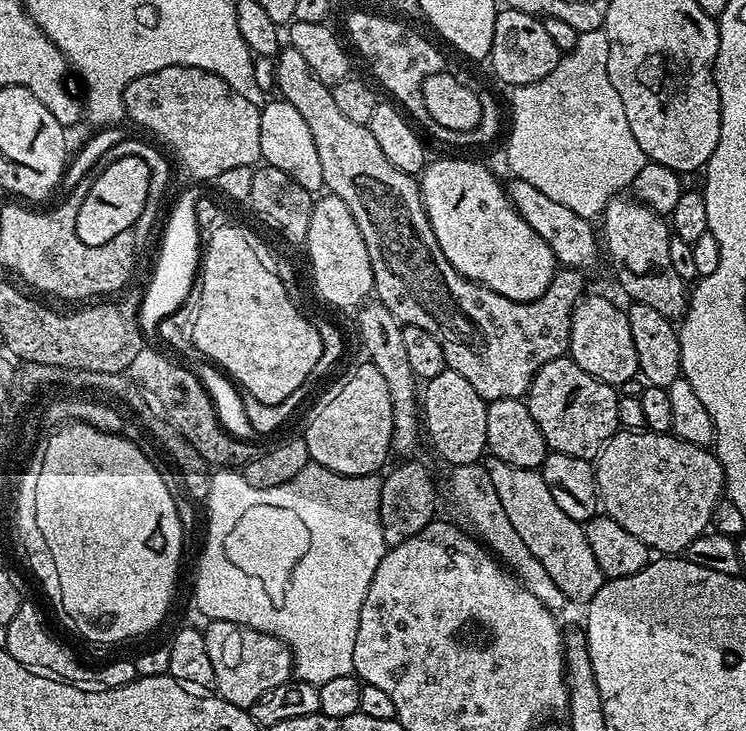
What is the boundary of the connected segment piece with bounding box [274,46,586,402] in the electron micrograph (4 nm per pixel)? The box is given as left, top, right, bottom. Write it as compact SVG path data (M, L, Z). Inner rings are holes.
M290 46L281 47L274 57L274 63L275 91L290 102L290 106L302 114L306 126L310 126L314 146L318 146L324 188L350 206L350 214L354 214L354 222L358 222L358 230L362 230L362 242L366 242L366 254L370 254L370 266L374 270L375 299L384 304L401 325L422 326L422 330L434 334L442 346L445 365L462 374L462 378L466 378L466 382L470 382L470 386L474 386L484 400L491 402L502 398L518 400L527 397L534 374L538 374L546 362L568 351L572 312L586 292L584 280L580 277L583 275L577 269L564 268L557 271L542 298L514 302L458 274L458 270L446 262L446 254L442 254L442 246L438 246L438 238L434 238L430 218L420 197L419 183L387 160L367 124L350 122L350 118L345 118L338 111L331 87L312 73L298 50Z

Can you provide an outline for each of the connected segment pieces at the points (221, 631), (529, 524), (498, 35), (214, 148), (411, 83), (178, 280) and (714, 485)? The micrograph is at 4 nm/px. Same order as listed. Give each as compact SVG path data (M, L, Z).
M212 618L207 624L208 628L203 629L206 654L210 654L210 663L214 665L219 699L248 710L266 690L274 690L274 686L282 686L282 682L293 679L292 652L280 637L229 620Z
M493 456L487 459L486 467L506 518L510 519L522 542L538 558L550 578L570 602L587 604L591 601L606 578L586 542L583 525L562 513L537 469L511 467Z
M504 6L496 13L494 22L494 42L492 49L488 51L488 60L492 64L492 72L507 86L519 86L538 82L558 66L561 53L558 46L546 34L546 26L543 19L531 16L529 12L514 10Z
M166 66L154 74L134 78L124 91L124 110L129 121L132 119L138 127L153 132L172 147L171 155L180 159L178 164L181 169L196 173L204 182L215 182L218 174L223 174L225 170L231 170L233 166L253 166L261 159L260 108L242 98L234 86L213 72L186 66Z
M352 12L348 16L348 36L351 47L360 51L362 59L368 63L370 71L376 75L375 83L389 92L391 99L417 125L432 124L430 113L426 111L426 102L422 102L422 82L430 74L445 71L444 56L424 36L415 32L415 27L393 18L391 15L375 16L372 12Z
M190 190L186 194L186 198L182 198L180 206L176 208L176 212L170 220L164 252L162 252L162 258L160 258L160 266L158 266L152 290L146 298L144 316L142 316L144 323L140 325L140 331L146 336L153 335L160 323L183 305L191 288L196 283L202 260L202 245L195 206L201 197L196 190Z
M617 432L596 457L594 467L598 500L603 511L656 554L687 553L690 542L709 531L714 506L724 492L724 471L715 451L699 448L663 432Z

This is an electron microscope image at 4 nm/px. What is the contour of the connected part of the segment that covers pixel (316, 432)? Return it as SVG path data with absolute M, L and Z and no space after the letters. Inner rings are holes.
M363 362L352 368L329 392L320 396L312 417L302 432L308 459L343 476L371 476L379 473L392 452L392 407L378 366Z

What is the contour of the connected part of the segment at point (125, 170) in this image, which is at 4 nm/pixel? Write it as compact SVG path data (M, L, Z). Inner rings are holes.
M138 157L120 158L111 163L94 181L90 194L79 207L77 230L78 238L86 242L86 246L102 246L102 242L110 242L122 230L133 226L135 220L142 214L142 208L147 202L147 192L150 190L150 170L146 162Z

